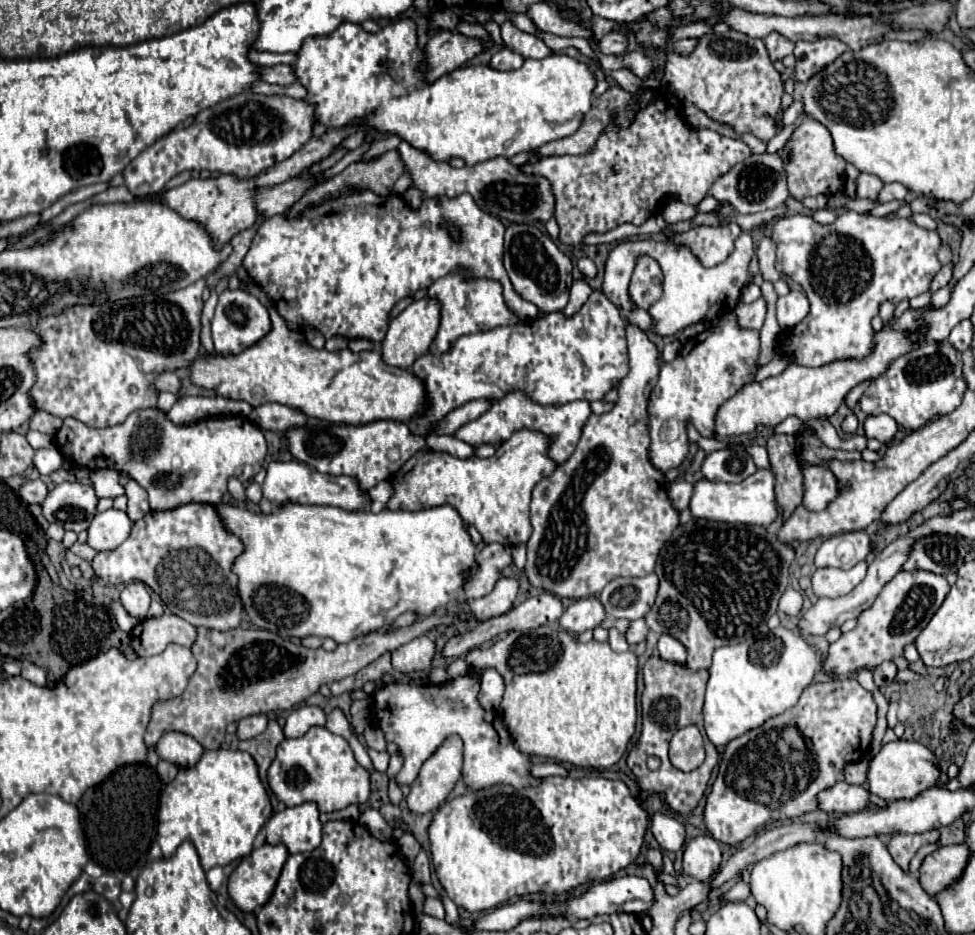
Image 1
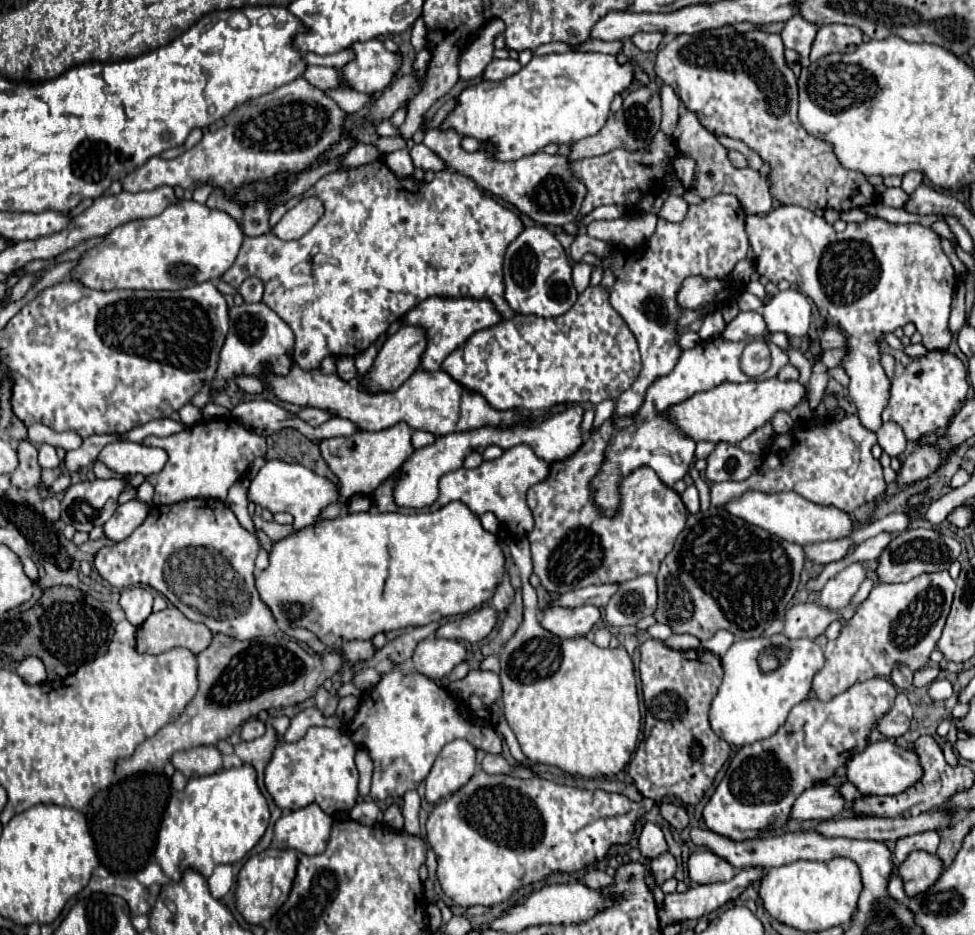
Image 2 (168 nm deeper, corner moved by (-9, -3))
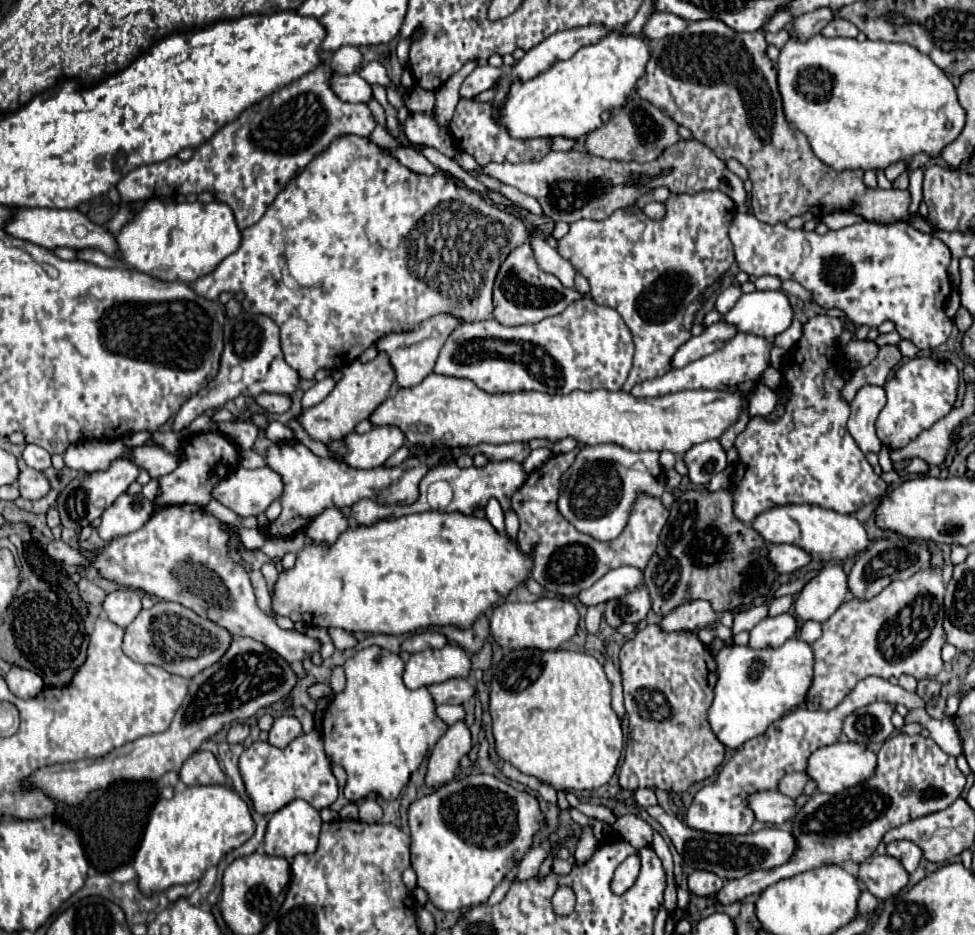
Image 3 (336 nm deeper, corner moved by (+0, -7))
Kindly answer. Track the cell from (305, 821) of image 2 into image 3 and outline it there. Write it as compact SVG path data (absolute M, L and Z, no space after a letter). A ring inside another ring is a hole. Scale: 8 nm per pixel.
M294 800L272 818L264 836L268 856L284 856L288 862L296 854L312 854L320 836L320 814L306 800Z

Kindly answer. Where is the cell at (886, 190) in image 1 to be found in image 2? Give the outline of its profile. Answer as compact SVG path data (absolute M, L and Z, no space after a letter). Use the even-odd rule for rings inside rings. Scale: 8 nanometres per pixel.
M907 172L907 176L903 176L901 188L903 188L907 194L911 194L921 182L923 182L923 174L921 174L921 172Z

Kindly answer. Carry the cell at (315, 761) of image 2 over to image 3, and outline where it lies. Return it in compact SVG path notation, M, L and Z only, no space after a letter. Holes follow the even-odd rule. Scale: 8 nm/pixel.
M318 730L300 734L286 748L276 748L268 742L254 742L240 756L240 774L246 792L254 802L254 810L264 816L272 816L278 808L284 808L296 798L306 800L316 810L328 808L338 798L338 780L332 772L332 760L326 756L322 734Z

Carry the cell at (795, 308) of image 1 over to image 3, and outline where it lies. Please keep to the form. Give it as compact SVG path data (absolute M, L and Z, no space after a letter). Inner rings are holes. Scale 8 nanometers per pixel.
M754 290L752 294L742 294L740 300L736 302L736 306L726 316L722 316L716 310L708 312L704 316L702 324L704 324L704 328L708 328L710 324L720 322L720 320L724 320L728 324L734 324L740 332L750 332L750 334L762 336L766 340L774 340L774 336L778 336L778 334L782 334L784 330L790 328L790 324L794 320L794 310L792 310L792 306L788 302L788 296L784 292L780 292L780 290L774 290L774 292L758 292L758 290Z

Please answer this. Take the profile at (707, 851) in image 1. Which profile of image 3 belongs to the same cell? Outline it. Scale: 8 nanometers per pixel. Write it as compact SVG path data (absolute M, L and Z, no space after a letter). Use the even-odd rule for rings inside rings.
M694 870L688 876L688 888L696 896L712 896L714 892L718 892L718 888L722 888L722 884L724 882L720 876L706 870Z

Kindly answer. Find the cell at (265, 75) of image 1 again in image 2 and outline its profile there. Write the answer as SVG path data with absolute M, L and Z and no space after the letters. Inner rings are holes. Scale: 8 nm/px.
M309 66L303 74L305 80L309 80L313 86L321 90L341 88L341 72L337 68L325 68L325 66Z

